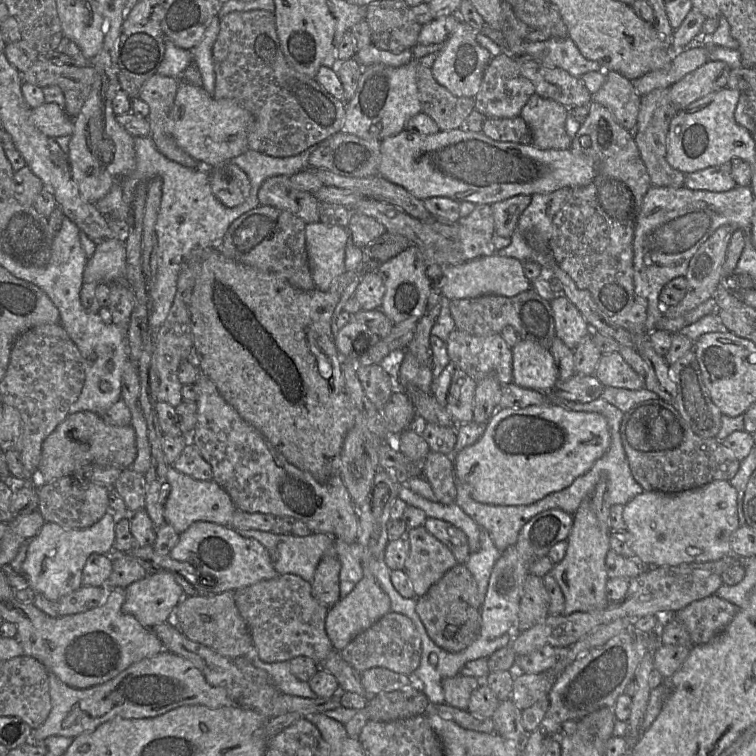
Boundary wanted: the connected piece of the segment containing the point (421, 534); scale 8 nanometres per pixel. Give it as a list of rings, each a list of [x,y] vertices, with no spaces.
[[[423,526],[408,529],[405,537],[410,548],[403,571],[416,597],[421,597],[458,562],[449,548]]]

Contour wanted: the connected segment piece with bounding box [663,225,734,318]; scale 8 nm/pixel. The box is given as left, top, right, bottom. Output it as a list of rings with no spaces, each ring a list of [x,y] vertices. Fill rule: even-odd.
[[[720,226],[691,258],[686,273],[687,293],[677,305],[664,307],[663,316],[678,317],[710,298],[723,281],[723,264],[734,228]]]

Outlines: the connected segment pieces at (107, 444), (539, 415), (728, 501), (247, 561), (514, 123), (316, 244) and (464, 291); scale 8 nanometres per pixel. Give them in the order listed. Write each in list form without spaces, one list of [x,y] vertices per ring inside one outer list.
[[[92,411],[69,414],[42,444],[37,473],[38,482],[44,484],[71,476],[75,471],[89,464],[128,468],[136,457],[136,435],[131,425],[109,425],[104,422],[101,415]]]
[[[542,404],[531,405],[525,408],[507,408],[498,409],[489,422],[485,425],[484,432],[477,442],[463,448],[462,450],[451,455],[454,466],[454,474],[457,484],[466,486],[469,493],[475,501],[489,504],[489,505],[529,505],[532,504],[546,495],[563,490],[570,486],[573,481],[588,472],[594,463],[600,459],[609,449],[611,443],[611,436],[606,418],[595,412],[579,412],[565,408],[556,404]]]
[[[714,481],[679,493],[644,491],[623,507],[627,541],[640,566],[677,566],[732,555],[731,535],[740,527],[737,491],[729,481]]]
[[[196,521],[180,533],[170,557],[188,562],[200,575],[211,577],[215,581],[211,594],[235,591],[279,575],[272,565],[267,549],[261,543],[240,535],[231,526],[207,521]]]
[[[520,116],[485,119],[481,132],[496,141],[520,144],[532,143],[531,130],[525,120]]]
[[[315,222],[306,224],[305,231],[308,263],[312,279],[317,289],[327,291],[332,282],[346,271],[344,258],[347,245],[350,242],[348,230],[342,226]]]
[[[496,253],[458,265],[444,266],[442,270],[441,291],[448,300],[484,295],[513,297],[529,288],[531,282],[524,274],[523,263],[518,259],[499,256]]]

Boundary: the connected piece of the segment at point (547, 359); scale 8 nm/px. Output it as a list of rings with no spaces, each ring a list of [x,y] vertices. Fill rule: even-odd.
[[[523,338],[511,351],[513,383],[523,388],[551,393],[559,378],[550,351]]]

